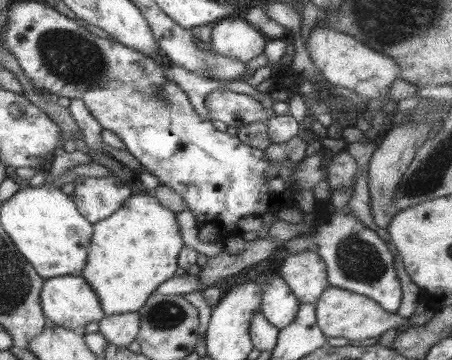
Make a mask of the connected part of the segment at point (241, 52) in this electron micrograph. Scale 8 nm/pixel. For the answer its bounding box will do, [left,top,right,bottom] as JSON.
[210,17,266,63]

